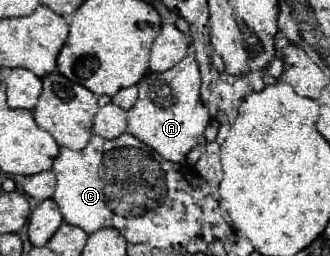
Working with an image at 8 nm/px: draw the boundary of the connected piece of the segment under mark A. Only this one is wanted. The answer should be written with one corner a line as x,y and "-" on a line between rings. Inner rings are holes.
182,58
174,68
166,72
146,70
136,84
138,100
126,112
128,132
142,140
146,146
162,154
170,162
180,162
204,136
210,120
208,108
200,102
200,72
194,58

